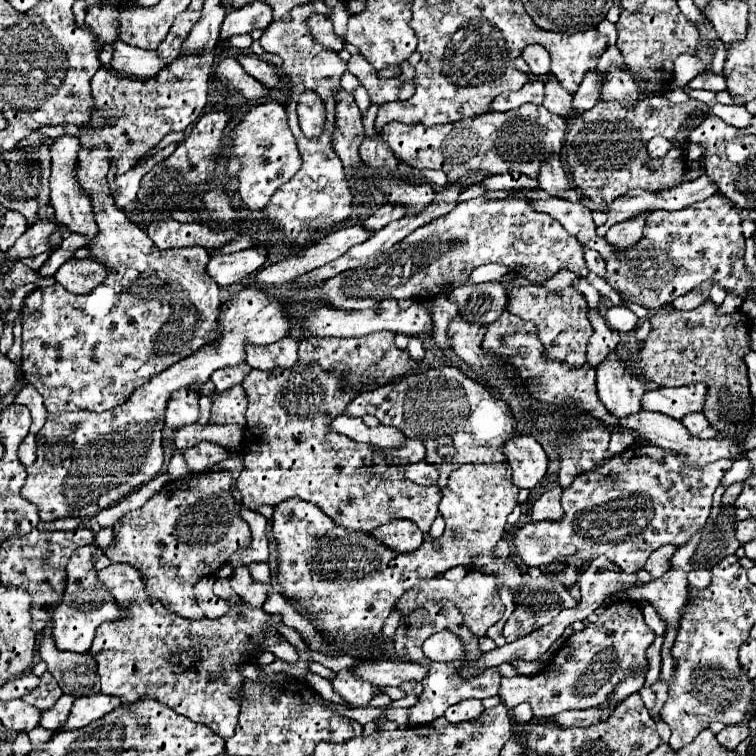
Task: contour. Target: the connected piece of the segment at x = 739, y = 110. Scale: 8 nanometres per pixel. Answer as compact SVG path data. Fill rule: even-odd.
M714 103L712 105L712 113L716 117L720 117L724 123L728 123L732 127L738 127L738 129L748 127L750 119L752 119L752 115L746 111L746 107L738 107L738 105L720 105L720 103Z

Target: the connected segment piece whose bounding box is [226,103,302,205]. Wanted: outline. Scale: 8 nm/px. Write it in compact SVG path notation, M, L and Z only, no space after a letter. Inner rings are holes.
M262 103L262 105L256 105L252 107L242 123L232 131L232 159L228 163L228 175L230 177L238 177L240 173L240 159L248 159L248 157L254 157L254 159L264 159L264 155L268 153L268 145L272 145L272 181L260 181L262 185L262 191L266 191L266 205L272 197L272 193L284 185L302 165L302 159L300 159L300 153L298 153L298 147L296 147L296 141L294 141L294 135L288 127L288 115L284 111L284 107L280 103Z

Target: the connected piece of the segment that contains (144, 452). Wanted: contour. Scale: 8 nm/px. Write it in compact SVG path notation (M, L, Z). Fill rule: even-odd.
M246 285L230 295L222 311L222 339L196 351L194 355L174 363L146 385L138 387L126 403L104 413L76 411L68 415L48 415L44 427L36 435L36 461L26 467L26 483L20 495L38 507L42 521L62 517L94 517L94 513L112 507L126 495L136 491L146 481L162 471L162 427L168 397L178 389L198 389L206 383L212 371L238 365L244 361L246 345L270 345L284 335L290 335L290 317L284 303L310 301L306 291L284 297L270 295L256 285Z

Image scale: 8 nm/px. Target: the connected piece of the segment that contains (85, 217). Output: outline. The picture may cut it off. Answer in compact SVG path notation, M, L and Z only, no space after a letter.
M64 135L58 137L54 141L54 145L50 147L50 155L52 155L52 175L50 175L50 189L52 189L52 207L56 211L56 219L58 223L66 225L72 233L80 233L86 237L86 247L90 245L90 241L96 237L98 227L94 223L94 213L92 213L92 205L90 205L90 197L82 193L82 189L76 183L76 157L80 151L80 141L72 135Z

